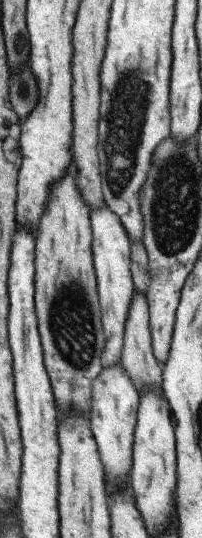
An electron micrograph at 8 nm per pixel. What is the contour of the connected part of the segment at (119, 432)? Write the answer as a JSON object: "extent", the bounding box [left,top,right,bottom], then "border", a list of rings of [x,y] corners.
{"extent":[89,364,139,492],"border":[[[121,364],[102,368],[91,383],[91,407],[89,408],[90,430],[98,446],[100,464],[104,468],[104,482],[108,492],[118,492],[118,486],[126,486],[126,474],[132,466],[132,441],[135,429],[139,396]]]}

